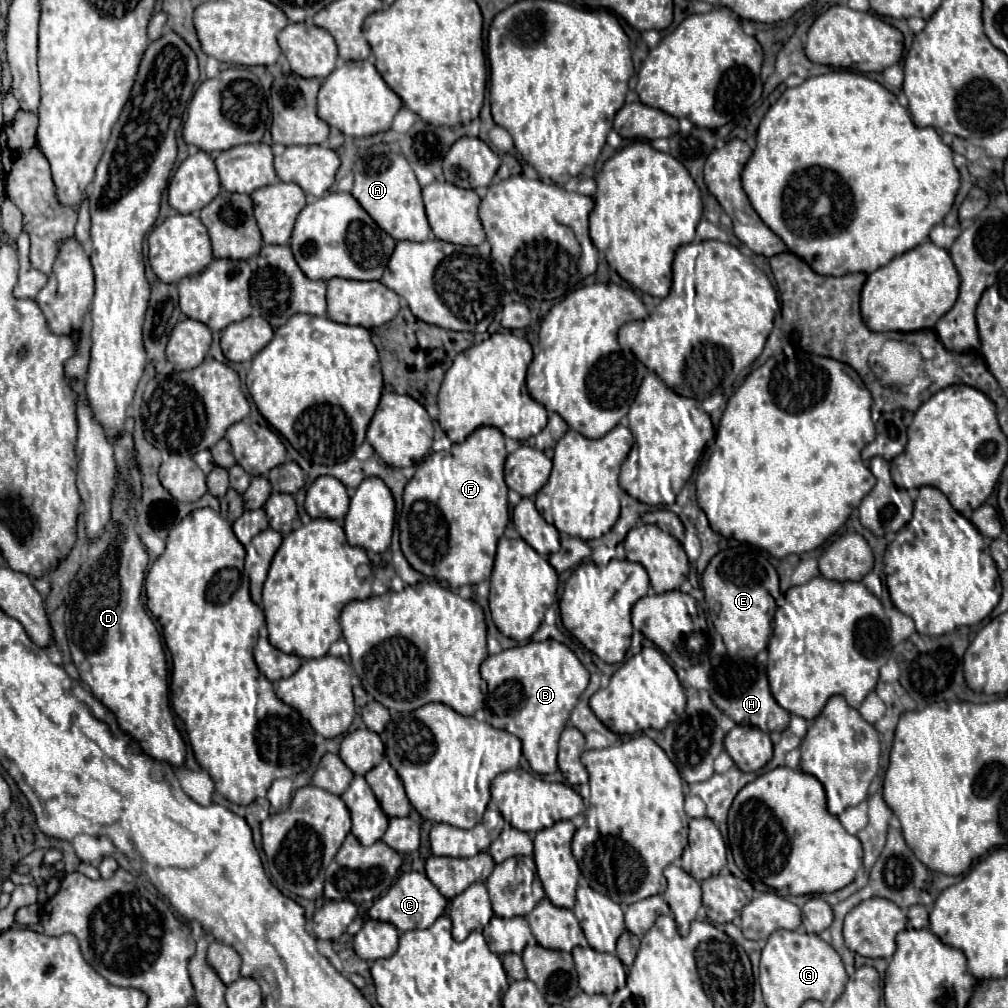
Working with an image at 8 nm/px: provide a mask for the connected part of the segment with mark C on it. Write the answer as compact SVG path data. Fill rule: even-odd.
M408 871L398 877L398 881L390 887L390 891L380 897L368 915L378 921L388 921L398 927L398 931L410 931L410 929L426 929L430 927L446 909L448 899L434 887L434 883L426 877L426 873Z

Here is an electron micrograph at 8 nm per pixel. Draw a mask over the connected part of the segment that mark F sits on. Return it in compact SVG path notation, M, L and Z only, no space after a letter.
M478 427L452 449L430 453L416 469L404 489L404 507L400 513L400 543L404 557L426 577L444 579L450 585L480 583L490 577L496 543L508 523L508 487L504 483L504 435L496 427Z

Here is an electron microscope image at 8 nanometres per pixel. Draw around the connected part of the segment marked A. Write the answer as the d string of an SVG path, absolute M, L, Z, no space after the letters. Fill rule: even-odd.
M374 143L354 165L354 199L362 209L396 241L426 241L430 237L430 225L424 213L420 185L404 155L396 153L388 143Z

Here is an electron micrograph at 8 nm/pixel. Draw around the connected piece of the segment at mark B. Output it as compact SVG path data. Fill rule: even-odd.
M554 639L528 641L524 645L504 649L490 655L480 667L482 679L488 683L486 707L492 715L486 721L494 727L506 729L522 741L522 753L528 759L532 771L554 773L556 751L560 733L570 717L570 711L578 703L580 693L588 687L588 671L564 643Z

